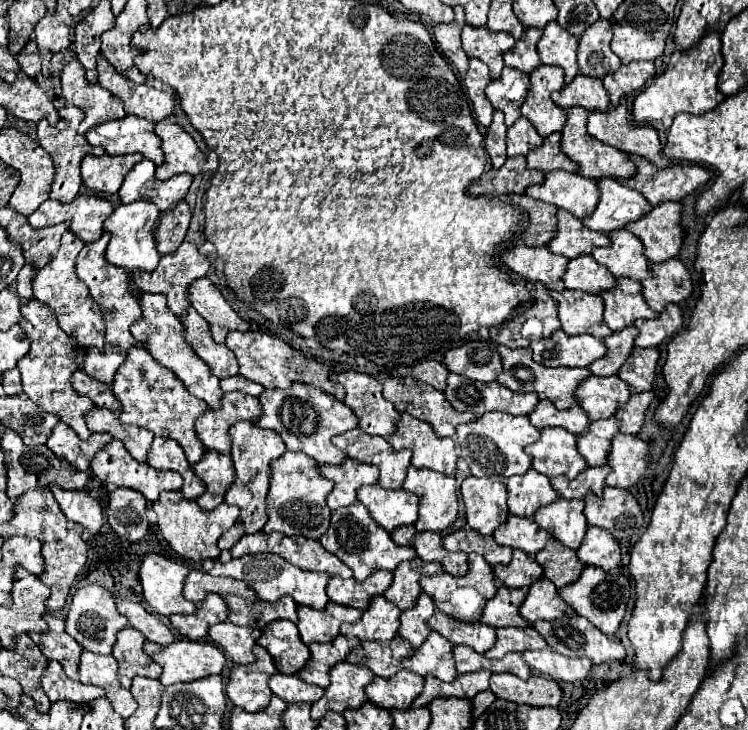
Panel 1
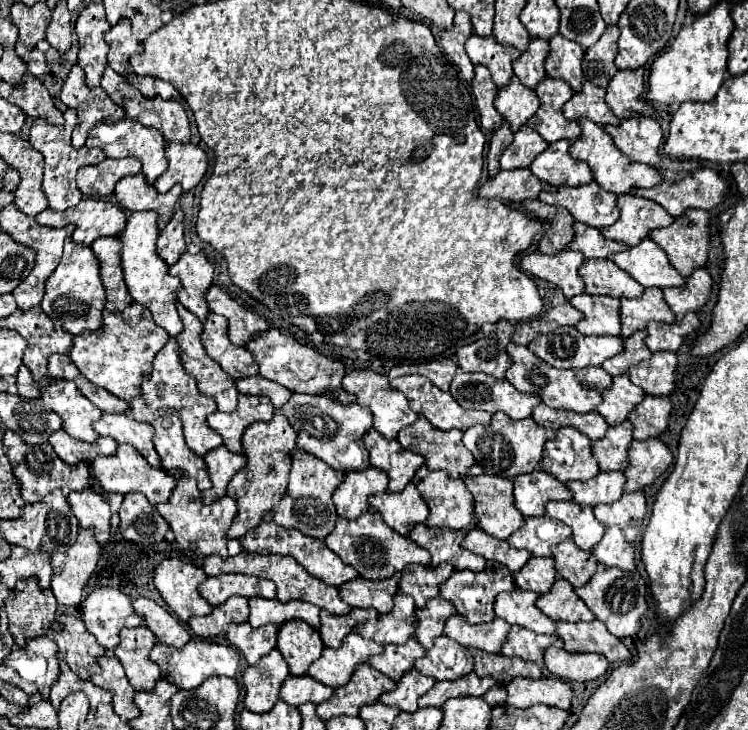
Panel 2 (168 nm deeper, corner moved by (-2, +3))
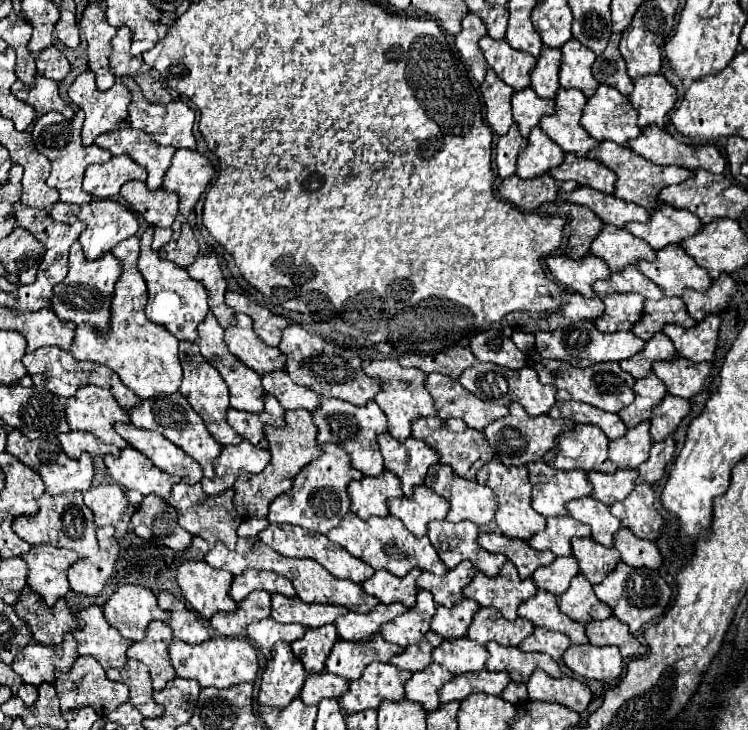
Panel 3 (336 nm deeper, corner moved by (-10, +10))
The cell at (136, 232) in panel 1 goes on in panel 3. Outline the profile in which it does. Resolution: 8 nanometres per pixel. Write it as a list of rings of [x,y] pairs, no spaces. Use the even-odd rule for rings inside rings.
[[[149,226],[141,236],[141,252],[137,268],[143,274],[149,290],[149,300],[145,306],[145,314],[151,322],[163,324],[177,340],[197,342],[197,324],[209,312],[207,306],[207,292],[199,280],[193,280],[185,268],[179,268],[175,262],[159,258],[159,254],[151,248],[153,240],[153,226]]]

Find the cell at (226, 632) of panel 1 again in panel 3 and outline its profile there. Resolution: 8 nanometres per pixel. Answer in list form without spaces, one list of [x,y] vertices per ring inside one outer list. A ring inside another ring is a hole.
[[[265,618],[259,622],[251,622],[247,626],[247,636],[257,644],[265,658],[271,656],[271,648],[277,642],[291,642],[303,636],[305,628],[301,624],[279,624],[273,618]]]

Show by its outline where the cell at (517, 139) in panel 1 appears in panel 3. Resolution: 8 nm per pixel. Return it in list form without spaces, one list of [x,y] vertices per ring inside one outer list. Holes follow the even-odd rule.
[[[535,126],[527,138],[527,148],[517,158],[517,174],[521,178],[535,178],[563,162],[563,156],[565,152],[539,126]]]

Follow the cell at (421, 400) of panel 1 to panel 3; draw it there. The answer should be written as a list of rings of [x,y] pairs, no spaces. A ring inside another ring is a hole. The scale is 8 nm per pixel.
[[[431,372],[425,378],[425,388],[435,400],[437,416],[441,420],[449,418],[461,418],[469,428],[483,430],[497,418],[507,416],[507,406],[499,404],[487,404],[467,392],[463,386],[459,386],[457,380],[451,380],[449,376],[443,376],[439,372]]]

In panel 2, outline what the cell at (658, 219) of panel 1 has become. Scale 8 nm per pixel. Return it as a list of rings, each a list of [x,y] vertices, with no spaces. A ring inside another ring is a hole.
[[[687,211],[669,227],[651,231],[651,239],[669,255],[671,265],[689,277],[695,269],[705,267],[711,245],[711,215],[707,211]],[[691,215],[691,217],[689,217]],[[691,219],[691,221],[689,221]]]

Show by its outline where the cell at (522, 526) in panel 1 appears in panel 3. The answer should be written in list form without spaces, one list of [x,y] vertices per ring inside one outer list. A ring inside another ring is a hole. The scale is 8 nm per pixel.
[[[557,516],[547,518],[547,526],[543,532],[533,534],[527,542],[535,550],[551,550],[555,556],[569,556],[571,554],[571,538],[589,536],[591,530],[587,524],[577,522],[571,516]]]

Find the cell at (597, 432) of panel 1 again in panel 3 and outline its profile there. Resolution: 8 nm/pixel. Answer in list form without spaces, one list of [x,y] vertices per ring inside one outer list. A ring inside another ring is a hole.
[[[639,422],[629,428],[623,438],[609,440],[609,460],[617,464],[617,468],[637,468],[649,456],[651,434],[649,422]]]

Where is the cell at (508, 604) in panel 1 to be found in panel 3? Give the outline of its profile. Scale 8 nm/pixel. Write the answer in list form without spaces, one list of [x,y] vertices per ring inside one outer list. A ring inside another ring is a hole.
[[[539,590],[533,598],[521,602],[517,614],[533,622],[535,626],[545,626],[549,630],[567,634],[573,644],[587,644],[585,624],[575,622],[567,614],[563,614],[557,606],[557,596],[547,590]]]

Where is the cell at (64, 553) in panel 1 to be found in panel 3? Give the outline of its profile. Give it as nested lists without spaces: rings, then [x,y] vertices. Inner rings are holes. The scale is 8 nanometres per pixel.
[[[103,526],[97,528],[97,540],[99,540],[99,554],[95,558],[81,558],[67,570],[67,580],[71,584],[73,592],[85,594],[85,596],[97,596],[105,582],[113,574],[113,566],[119,554],[119,544],[113,536],[115,528]]]

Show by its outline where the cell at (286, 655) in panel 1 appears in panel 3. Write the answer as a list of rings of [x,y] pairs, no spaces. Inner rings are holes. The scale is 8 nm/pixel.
[[[325,624],[321,628],[307,628],[303,638],[291,642],[291,650],[295,654],[305,654],[301,656],[301,662],[307,672],[323,672],[325,660],[333,648],[333,644],[339,640],[337,630],[333,624]]]

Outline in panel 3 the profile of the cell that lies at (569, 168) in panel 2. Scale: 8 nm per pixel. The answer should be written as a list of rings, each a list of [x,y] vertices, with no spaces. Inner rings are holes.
[[[565,152],[565,160],[551,168],[549,174],[557,180],[575,180],[581,186],[589,186],[593,190],[609,192],[613,194],[615,186],[615,174],[607,170],[605,164],[599,164],[599,160],[591,160],[585,156],[575,156],[571,152]]]

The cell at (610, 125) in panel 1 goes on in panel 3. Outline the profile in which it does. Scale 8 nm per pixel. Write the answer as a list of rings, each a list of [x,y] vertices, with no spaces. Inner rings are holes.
[[[655,124],[643,128],[639,138],[629,140],[629,148],[655,164],[675,164],[687,170],[703,168],[713,174],[721,174],[725,168],[725,160],[715,146],[703,144],[689,148]]]

